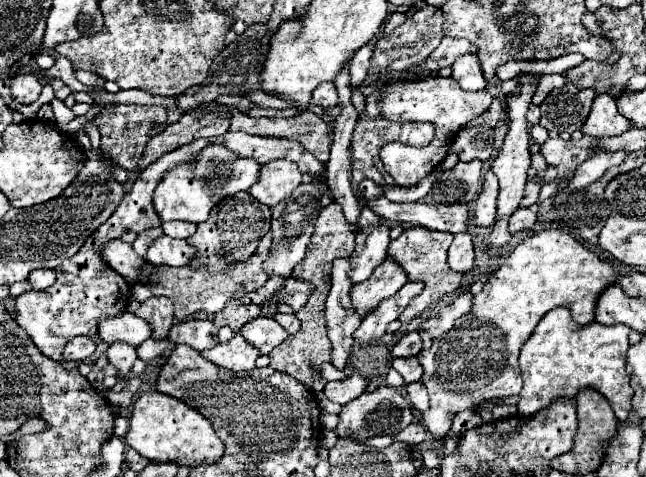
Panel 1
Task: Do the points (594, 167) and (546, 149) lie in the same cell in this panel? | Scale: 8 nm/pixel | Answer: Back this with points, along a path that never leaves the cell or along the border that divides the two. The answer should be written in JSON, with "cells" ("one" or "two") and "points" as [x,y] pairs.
{"cells":"two","points":[[566,184],[573,179],[576,169],[582,163],[584,163],[584,161],[590,159],[590,157],[593,154]]}

